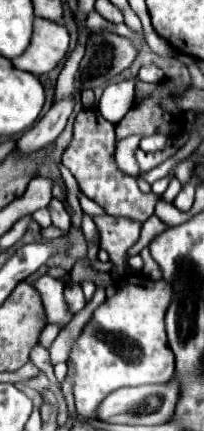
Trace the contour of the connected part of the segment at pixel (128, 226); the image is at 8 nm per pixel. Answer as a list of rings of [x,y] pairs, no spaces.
[[[109,214],[93,216],[93,220],[101,234],[101,248],[109,252],[109,258],[115,264],[111,274],[115,278],[123,276],[125,266],[127,266],[127,262],[125,262],[127,250],[139,240],[143,224],[127,220],[127,218],[113,218]]]

